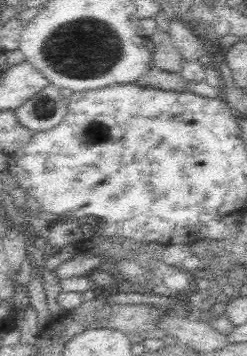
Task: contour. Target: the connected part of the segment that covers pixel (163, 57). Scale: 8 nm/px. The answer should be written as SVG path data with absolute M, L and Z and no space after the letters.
M158 26L148 39L154 44L153 52L151 52L153 66L160 71L180 72L184 59L174 47L174 42L168 32Z

